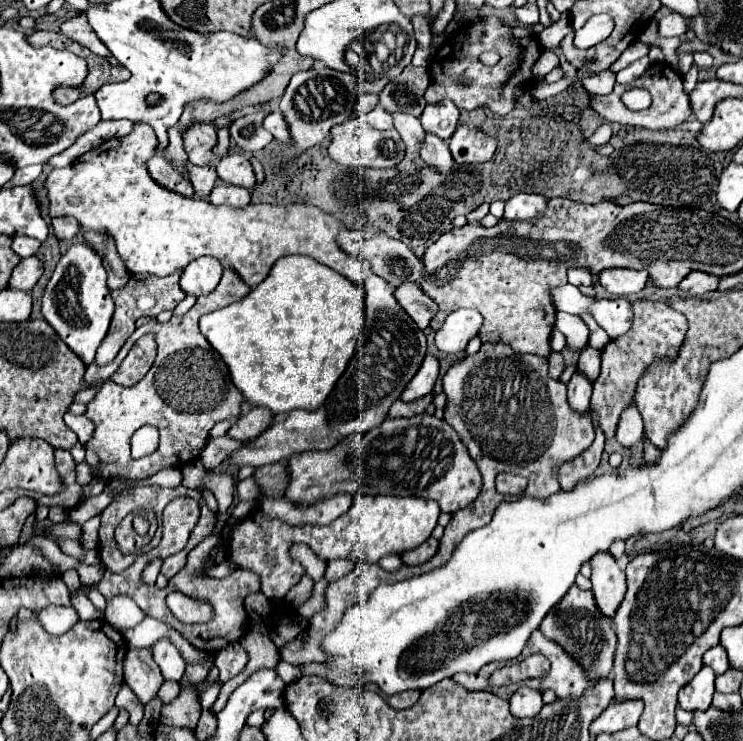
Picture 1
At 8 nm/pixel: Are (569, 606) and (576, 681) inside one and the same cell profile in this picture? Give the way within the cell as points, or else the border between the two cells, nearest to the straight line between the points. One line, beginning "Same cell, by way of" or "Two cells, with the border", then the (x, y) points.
Two cells, with the border (539, 628), (544, 637), (554, 641), (554, 643), (558, 643), (560, 647), (566, 650), (566, 653), (572, 656), (572, 659), (588, 676), (589, 684)

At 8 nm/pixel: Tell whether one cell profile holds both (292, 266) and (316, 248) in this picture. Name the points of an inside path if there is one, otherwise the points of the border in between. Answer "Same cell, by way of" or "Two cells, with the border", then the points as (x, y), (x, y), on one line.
Two cells, with the border (267, 277), (274, 263), (278, 262), (278, 259), (292, 255), (307, 255), (334, 270)

